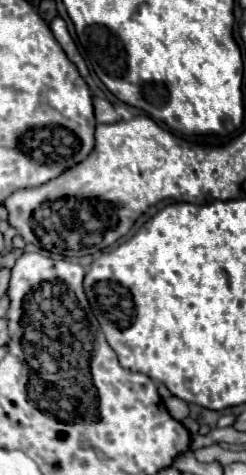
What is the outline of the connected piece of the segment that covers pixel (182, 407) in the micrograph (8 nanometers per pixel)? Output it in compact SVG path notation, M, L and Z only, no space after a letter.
M178 397L166 399L166 409L170 411L170 415L172 415L176 421L183 421L184 417L188 417L188 405L186 405L186 401L182 401L182 399L178 399Z

